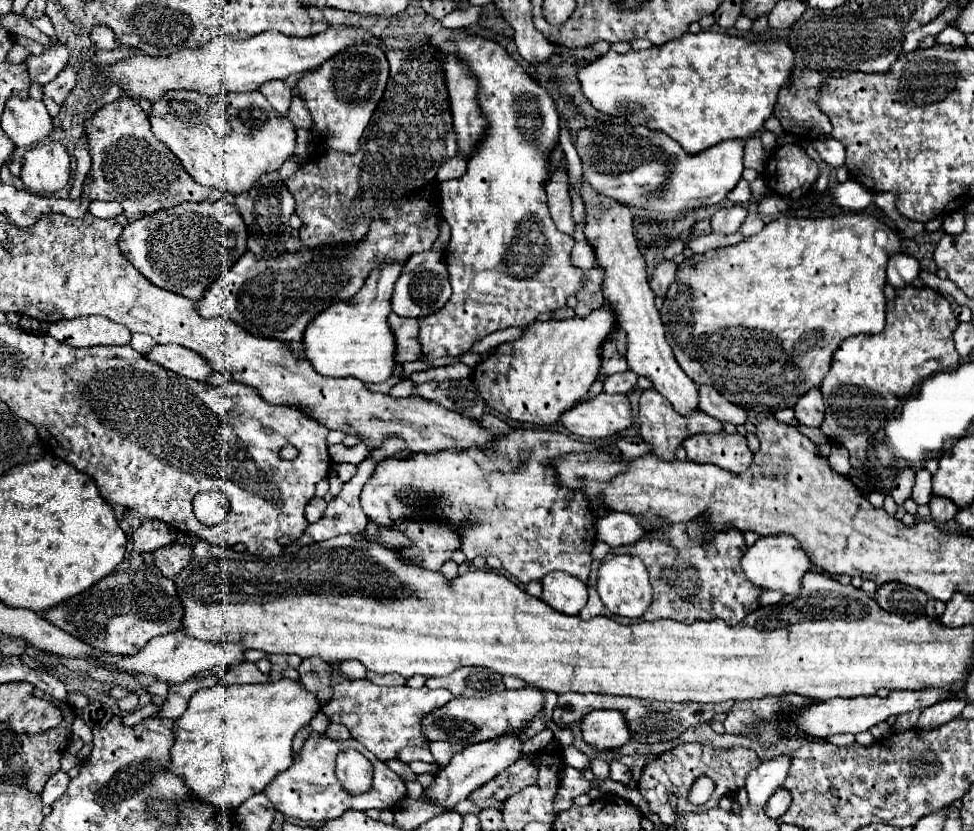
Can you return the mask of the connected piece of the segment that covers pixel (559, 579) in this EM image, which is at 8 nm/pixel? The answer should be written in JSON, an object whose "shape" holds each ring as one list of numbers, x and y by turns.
{"shape":[[563,571,549,573,541,581,543,595,541,599,559,613,577,615,579,609,587,603,587,585]]}

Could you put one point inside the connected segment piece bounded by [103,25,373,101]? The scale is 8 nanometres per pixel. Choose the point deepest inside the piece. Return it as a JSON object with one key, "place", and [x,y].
{"place":[218,67]}

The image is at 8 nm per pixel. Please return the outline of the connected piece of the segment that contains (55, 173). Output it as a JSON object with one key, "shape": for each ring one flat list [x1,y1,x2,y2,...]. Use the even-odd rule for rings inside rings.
{"shape":[[43,143,23,157,21,179,33,193,55,193,71,179,71,159,61,143]]}

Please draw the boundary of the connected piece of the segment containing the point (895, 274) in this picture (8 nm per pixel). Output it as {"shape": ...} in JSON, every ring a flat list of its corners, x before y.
{"shape":[[899,253,899,255,893,255,889,259,887,281,895,289,903,289,903,287,909,287,919,277,919,271,921,271,921,267,919,267,919,261,915,257]]}

